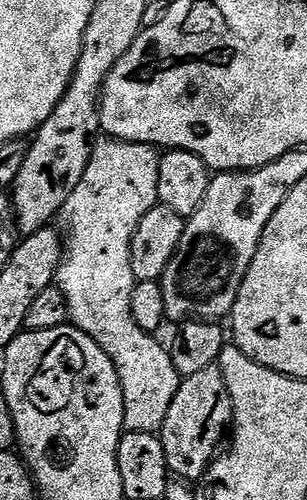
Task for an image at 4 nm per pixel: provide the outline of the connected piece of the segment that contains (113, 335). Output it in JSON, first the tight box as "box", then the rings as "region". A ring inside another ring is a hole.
{"box":[54,139,182,434],"region":[[[115,139],[97,140],[92,147],[90,163],[82,179],[78,179],[78,187],[70,191],[70,199],[66,199],[62,210],[62,233],[66,240],[64,257],[54,282],[62,295],[66,295],[69,322],[90,335],[90,339],[94,339],[94,343],[98,343],[98,347],[110,355],[110,363],[114,363],[114,371],[118,371],[118,379],[122,383],[124,428],[130,433],[159,434],[166,411],[170,411],[170,403],[174,403],[174,395],[178,395],[182,380],[172,362],[171,352],[165,346],[163,349],[153,334],[142,331],[142,327],[134,323],[134,315],[130,315],[130,295],[134,295],[137,282],[130,267],[130,243],[142,215],[146,215],[146,211],[158,203],[160,159],[161,154],[150,145]]]}

